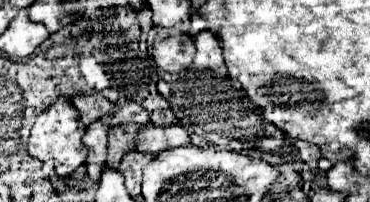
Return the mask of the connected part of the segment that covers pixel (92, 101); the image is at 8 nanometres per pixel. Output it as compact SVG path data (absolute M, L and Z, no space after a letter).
M74 94L74 96L70 98L70 102L72 102L74 108L78 110L82 122L84 122L86 126L92 124L92 122L96 122L96 120L100 120L102 116L106 116L106 114L114 108L114 104L112 104L108 98L104 98L104 96Z

